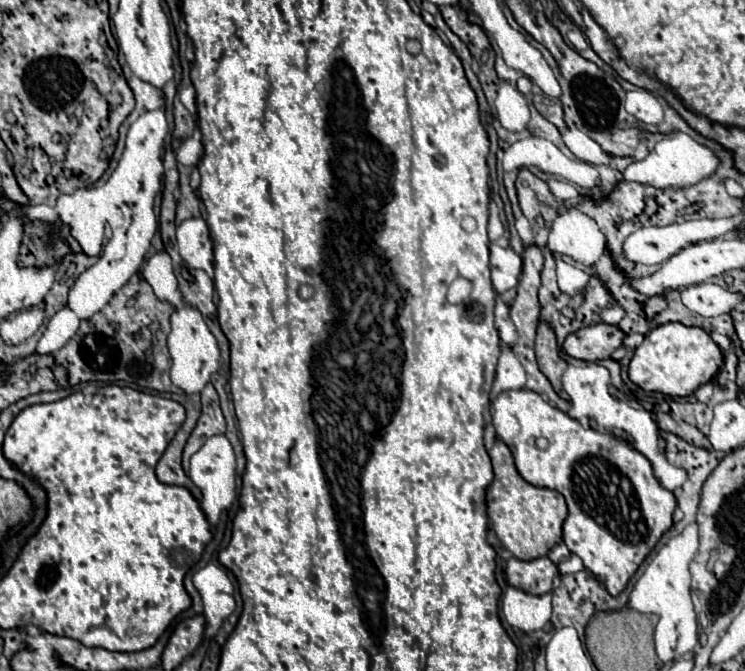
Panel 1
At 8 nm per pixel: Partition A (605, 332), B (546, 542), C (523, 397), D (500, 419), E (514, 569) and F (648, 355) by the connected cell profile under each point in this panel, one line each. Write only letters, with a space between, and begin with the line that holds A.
A
B
C D
E
F

